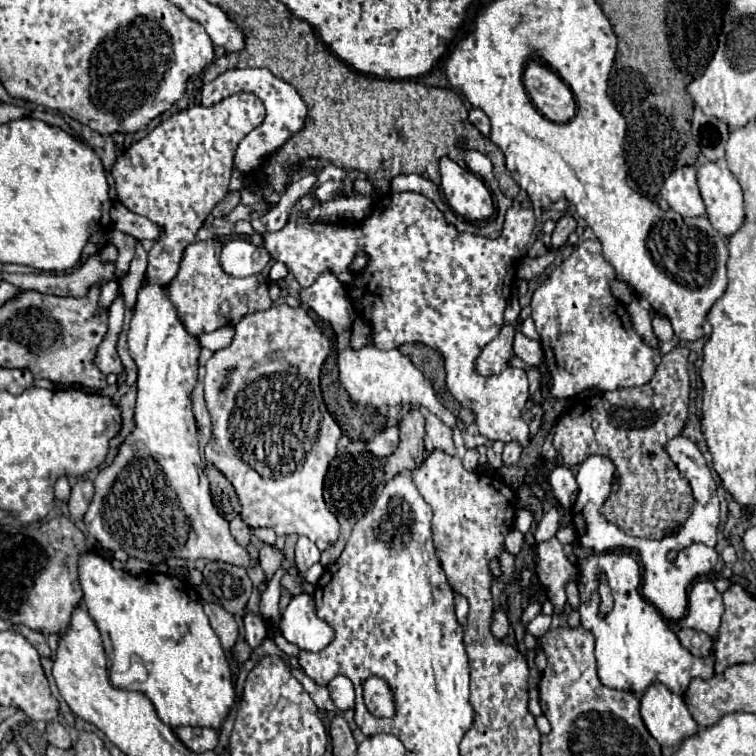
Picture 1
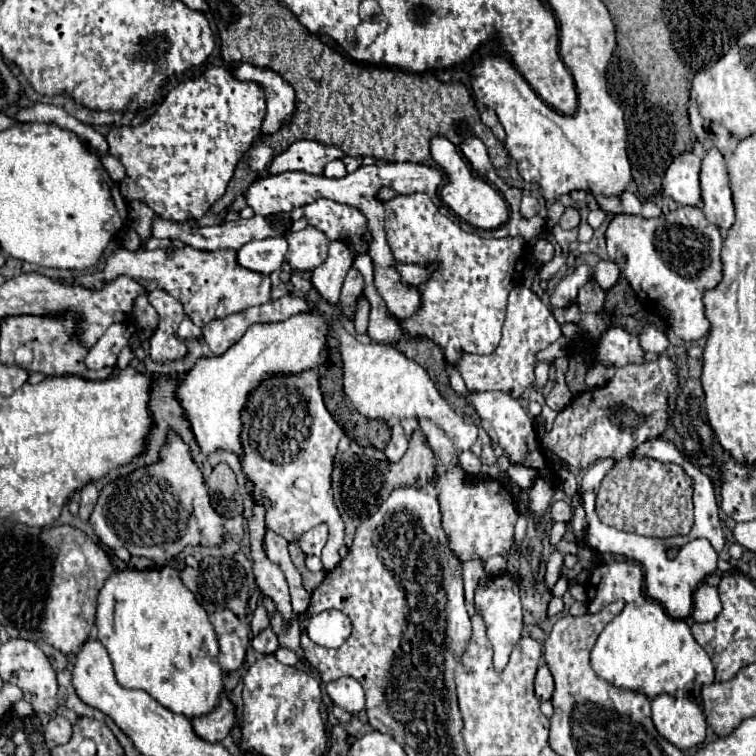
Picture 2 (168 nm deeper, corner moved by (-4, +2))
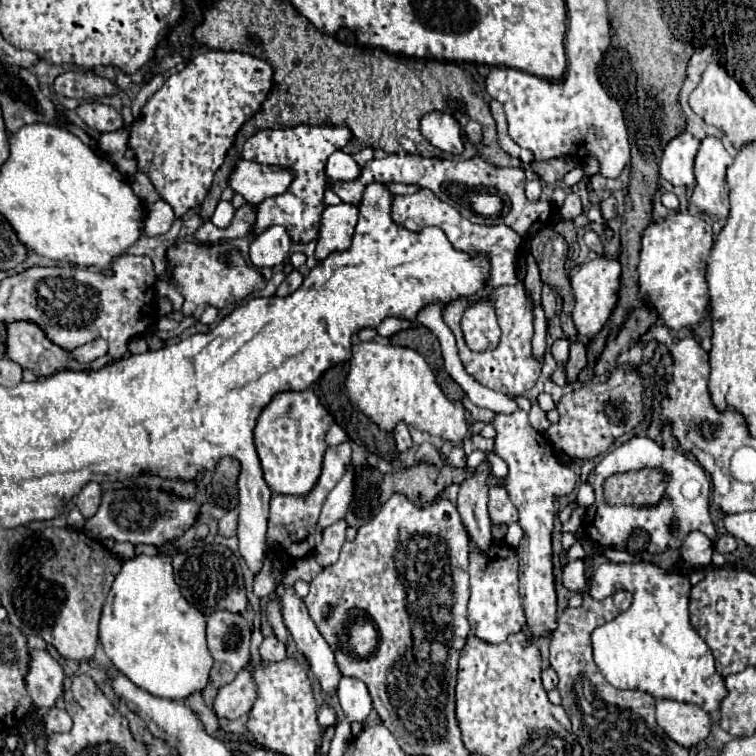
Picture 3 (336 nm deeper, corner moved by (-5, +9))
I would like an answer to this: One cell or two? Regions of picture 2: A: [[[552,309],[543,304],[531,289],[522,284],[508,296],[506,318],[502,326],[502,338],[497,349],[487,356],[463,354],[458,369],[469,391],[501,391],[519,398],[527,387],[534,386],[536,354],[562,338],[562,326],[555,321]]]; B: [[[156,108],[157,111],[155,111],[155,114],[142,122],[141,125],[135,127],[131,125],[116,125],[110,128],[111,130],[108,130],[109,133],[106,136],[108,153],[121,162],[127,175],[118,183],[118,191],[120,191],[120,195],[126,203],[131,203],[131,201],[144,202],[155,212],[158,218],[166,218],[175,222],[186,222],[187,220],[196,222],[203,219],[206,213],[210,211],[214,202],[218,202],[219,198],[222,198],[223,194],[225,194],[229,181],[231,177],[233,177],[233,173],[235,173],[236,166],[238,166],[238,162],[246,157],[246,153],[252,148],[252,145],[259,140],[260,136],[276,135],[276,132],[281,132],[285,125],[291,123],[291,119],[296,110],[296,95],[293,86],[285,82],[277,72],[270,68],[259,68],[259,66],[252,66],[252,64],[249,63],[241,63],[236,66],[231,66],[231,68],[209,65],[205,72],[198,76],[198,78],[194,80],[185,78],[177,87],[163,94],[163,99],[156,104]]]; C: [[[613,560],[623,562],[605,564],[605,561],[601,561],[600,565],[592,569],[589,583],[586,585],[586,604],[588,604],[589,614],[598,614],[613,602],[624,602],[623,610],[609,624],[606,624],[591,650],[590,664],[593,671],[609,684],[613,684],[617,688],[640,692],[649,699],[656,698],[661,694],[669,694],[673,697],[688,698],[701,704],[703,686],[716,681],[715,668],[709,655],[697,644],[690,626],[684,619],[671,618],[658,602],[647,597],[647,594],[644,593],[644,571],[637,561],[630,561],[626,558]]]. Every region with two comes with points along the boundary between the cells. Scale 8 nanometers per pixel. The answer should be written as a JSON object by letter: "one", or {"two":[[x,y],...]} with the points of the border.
{"A":"one","B":{"two":[[231,68],[237,79],[253,80],[264,93],[265,115],[259,128],[261,135]]},"C":"one"}

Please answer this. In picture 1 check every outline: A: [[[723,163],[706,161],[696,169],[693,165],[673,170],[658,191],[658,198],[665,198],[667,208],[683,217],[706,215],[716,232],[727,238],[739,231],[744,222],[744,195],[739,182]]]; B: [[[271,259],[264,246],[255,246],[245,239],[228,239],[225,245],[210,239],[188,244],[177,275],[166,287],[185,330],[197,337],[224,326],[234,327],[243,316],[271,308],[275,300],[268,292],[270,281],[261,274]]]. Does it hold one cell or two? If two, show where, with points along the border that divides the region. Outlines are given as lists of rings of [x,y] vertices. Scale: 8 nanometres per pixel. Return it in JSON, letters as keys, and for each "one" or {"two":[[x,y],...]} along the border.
{"A":{"two":[[696,169],[695,179],[706,214]]},"B":{"two":[[222,245],[219,252],[219,263],[225,271],[237,277],[260,273]]}}

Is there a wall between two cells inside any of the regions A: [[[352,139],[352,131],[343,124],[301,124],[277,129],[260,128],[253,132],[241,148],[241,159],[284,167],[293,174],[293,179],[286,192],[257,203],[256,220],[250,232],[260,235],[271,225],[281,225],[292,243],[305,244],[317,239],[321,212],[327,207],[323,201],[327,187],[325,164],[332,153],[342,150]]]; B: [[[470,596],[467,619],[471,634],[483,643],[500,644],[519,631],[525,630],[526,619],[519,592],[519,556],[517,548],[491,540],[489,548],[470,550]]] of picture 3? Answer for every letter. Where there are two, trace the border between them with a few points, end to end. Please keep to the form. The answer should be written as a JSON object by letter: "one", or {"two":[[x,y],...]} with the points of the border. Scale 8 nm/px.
{"A":"one","B":"one"}

